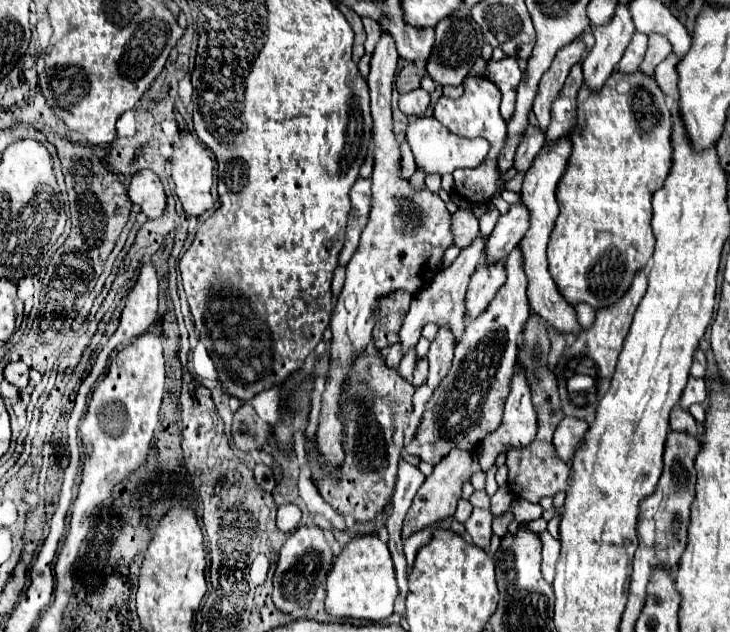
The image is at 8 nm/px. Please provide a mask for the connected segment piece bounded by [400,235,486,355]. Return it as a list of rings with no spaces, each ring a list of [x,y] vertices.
[[[478,235],[468,247],[464,247],[460,251],[460,255],[456,257],[456,261],[448,269],[442,269],[428,287],[424,287],[418,295],[414,295],[410,311],[408,311],[408,315],[404,319],[404,325],[400,329],[402,355],[406,355],[412,347],[416,347],[416,343],[420,339],[422,325],[426,325],[426,323],[450,325],[450,329],[452,329],[452,333],[454,333],[456,339],[462,335],[462,331],[466,327],[466,323],[464,323],[464,291],[468,287],[468,281],[470,281],[472,273],[476,271],[476,267],[484,259],[484,249],[486,249],[486,239],[482,235]]]

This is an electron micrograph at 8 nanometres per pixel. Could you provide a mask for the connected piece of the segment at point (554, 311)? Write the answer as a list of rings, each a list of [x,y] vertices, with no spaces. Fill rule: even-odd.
[[[570,135],[558,139],[550,149],[542,149],[532,167],[524,175],[524,185],[522,185],[522,203],[526,205],[530,213],[530,229],[526,231],[524,239],[520,241],[520,251],[524,255],[524,273],[528,277],[528,301],[530,307],[540,313],[540,317],[556,327],[560,333],[578,333],[580,325],[576,321],[574,307],[560,295],[552,275],[548,273],[548,261],[546,261],[546,245],[548,237],[554,229],[554,221],[558,217],[558,203],[556,203],[556,183],[560,181],[560,175],[564,175],[564,167],[568,163],[570,155]]]

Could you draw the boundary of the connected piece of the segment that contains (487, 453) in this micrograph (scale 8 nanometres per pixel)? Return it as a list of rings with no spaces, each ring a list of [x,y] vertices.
[[[516,367],[516,373],[512,377],[512,391],[504,407],[504,419],[502,425],[496,429],[496,433],[488,435],[478,451],[478,461],[484,471],[488,471],[498,453],[506,447],[522,447],[530,443],[536,435],[536,411],[530,401],[528,383],[524,379],[524,371]]]

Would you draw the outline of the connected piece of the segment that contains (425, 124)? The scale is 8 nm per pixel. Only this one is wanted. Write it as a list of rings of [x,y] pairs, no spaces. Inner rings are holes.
[[[418,117],[414,123],[410,123],[406,129],[406,139],[408,139],[408,145],[412,149],[416,169],[422,169],[424,175],[430,175],[430,173],[446,175],[446,173],[454,173],[456,169],[476,167],[476,165],[480,165],[480,161],[484,161],[484,157],[490,151],[490,145],[486,139],[458,137],[458,135],[450,133],[434,117]]]

